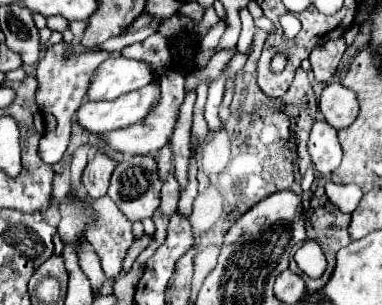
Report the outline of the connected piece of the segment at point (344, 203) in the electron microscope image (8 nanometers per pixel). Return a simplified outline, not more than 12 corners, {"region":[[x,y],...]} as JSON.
{"region":[[326,182],[326,196],[352,213],[363,193],[356,184]]}

